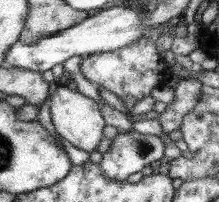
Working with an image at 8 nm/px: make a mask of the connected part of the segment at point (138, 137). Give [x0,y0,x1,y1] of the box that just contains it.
[98,130,166,180]

